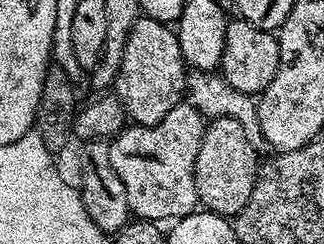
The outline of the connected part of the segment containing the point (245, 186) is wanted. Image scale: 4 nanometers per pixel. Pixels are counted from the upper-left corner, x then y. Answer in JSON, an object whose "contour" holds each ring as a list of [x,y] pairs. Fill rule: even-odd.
{"contour":[[[231,117],[210,118],[205,124],[199,157],[195,157],[195,189],[198,204],[217,215],[235,217],[251,201],[259,170],[259,151],[247,141],[243,125]]]}

